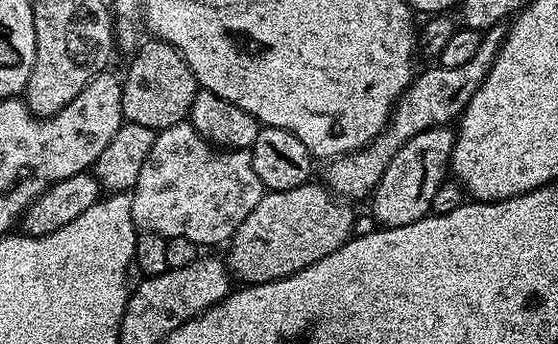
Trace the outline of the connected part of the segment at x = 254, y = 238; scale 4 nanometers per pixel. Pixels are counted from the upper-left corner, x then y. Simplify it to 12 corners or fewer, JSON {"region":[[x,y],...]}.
{"region":[[315,183],[264,191],[225,248],[264,284],[329,258],[356,210]]}

